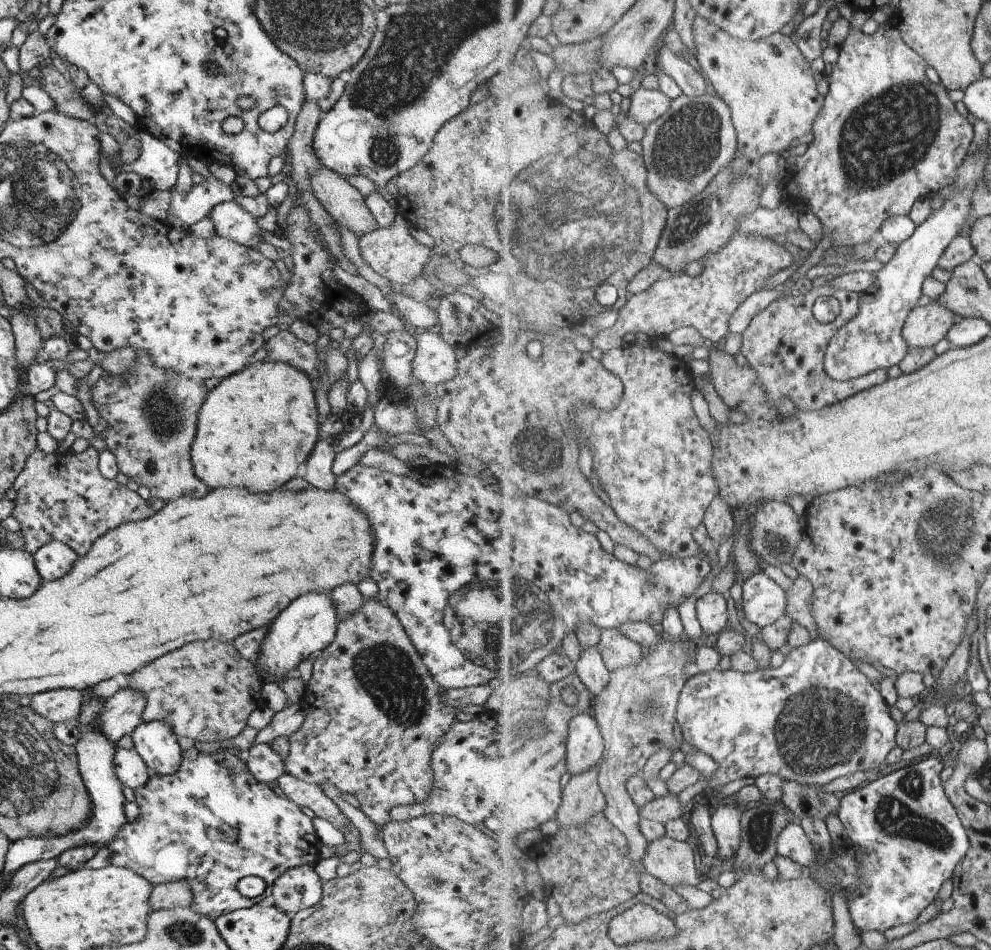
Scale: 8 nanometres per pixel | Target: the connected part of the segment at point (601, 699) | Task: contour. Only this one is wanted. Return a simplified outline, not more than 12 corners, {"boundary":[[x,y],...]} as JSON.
{"boundary":[[664,639],[614,670],[592,713],[605,818],[629,842],[641,893],[689,902],[642,863],[650,843],[628,780],[675,743],[697,642]]}

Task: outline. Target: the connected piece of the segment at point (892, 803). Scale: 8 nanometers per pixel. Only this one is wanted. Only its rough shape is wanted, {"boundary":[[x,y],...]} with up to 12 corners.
{"boundary":[[931,753],[840,799],[862,932],[915,922],[972,847]]}

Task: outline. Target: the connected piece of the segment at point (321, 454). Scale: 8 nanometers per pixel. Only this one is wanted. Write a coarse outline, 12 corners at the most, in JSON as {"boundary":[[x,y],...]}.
{"boundary":[[334,437],[317,439],[302,477],[311,487],[334,486]]}

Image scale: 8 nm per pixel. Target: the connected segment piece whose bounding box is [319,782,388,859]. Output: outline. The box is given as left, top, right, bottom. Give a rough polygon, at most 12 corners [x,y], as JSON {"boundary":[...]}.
{"boundary":[[319,785],[356,828],[358,851],[388,857],[379,826],[341,800],[334,786]]}

